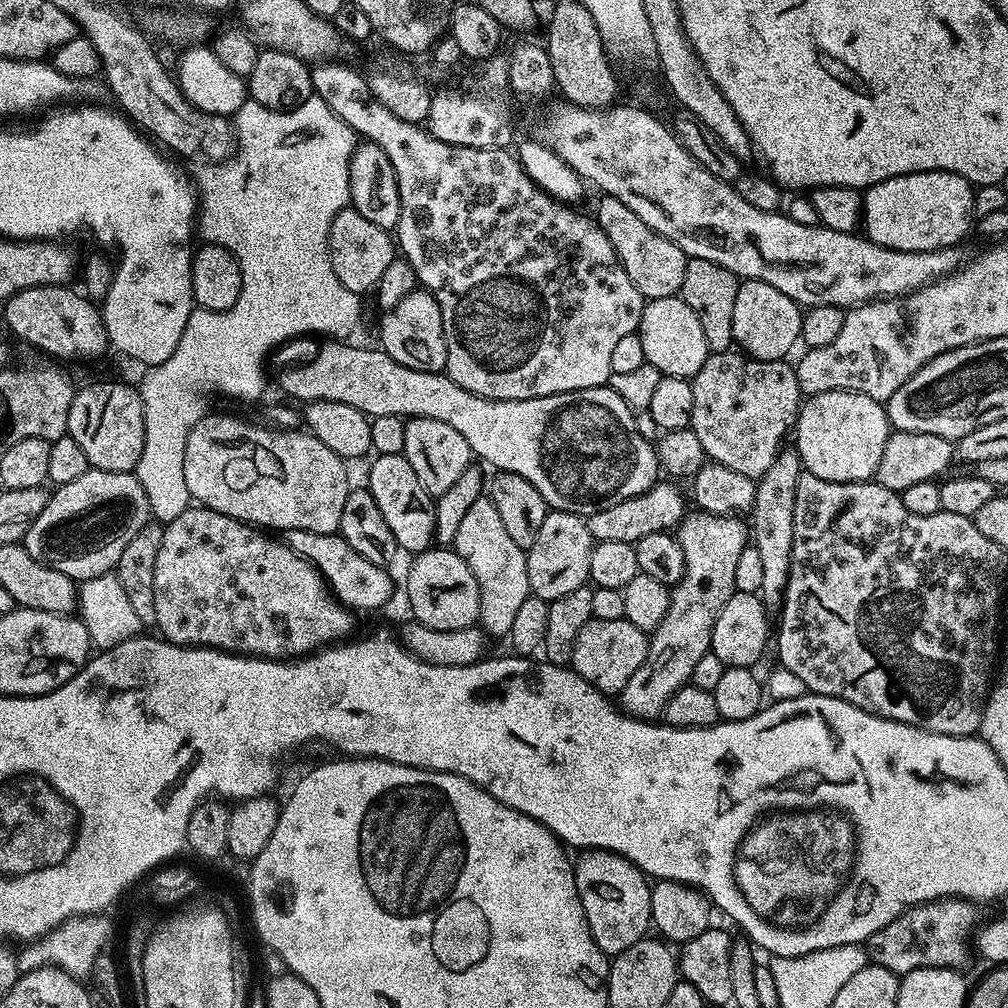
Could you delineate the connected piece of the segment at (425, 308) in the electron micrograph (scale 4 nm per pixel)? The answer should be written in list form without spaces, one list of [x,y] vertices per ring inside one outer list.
[[[427,290],[411,292],[380,320],[379,347],[394,362],[410,370],[443,373],[446,369],[446,342],[442,330],[442,310]]]

